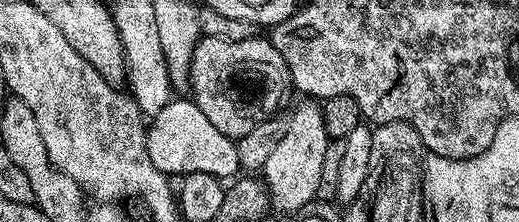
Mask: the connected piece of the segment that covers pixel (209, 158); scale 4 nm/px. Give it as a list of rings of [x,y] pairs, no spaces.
[[[189,98],[171,99],[150,119],[147,126],[146,149],[153,166],[165,176],[207,173],[225,180],[241,168],[238,143],[232,137],[221,134],[221,130],[213,126],[213,122],[210,122]]]

